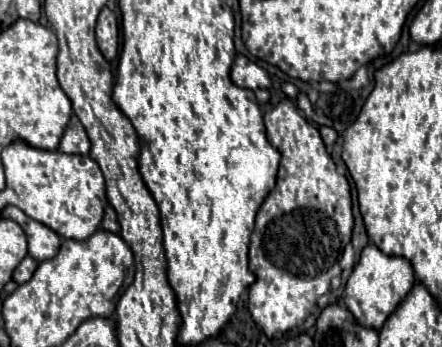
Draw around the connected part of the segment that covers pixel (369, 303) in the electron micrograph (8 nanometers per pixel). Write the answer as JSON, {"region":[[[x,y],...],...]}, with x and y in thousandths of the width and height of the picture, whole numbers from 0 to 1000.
{"region":[[[828,706],[814,752],[805,758],[796,793],[783,810],[774,873],[801,908],[805,931],[828,948],[860,954],[878,914],[900,890],[900,879],[919,862],[928,833],[937,827],[937,781],[932,764],[910,741],[878,741],[855,712]]]}

